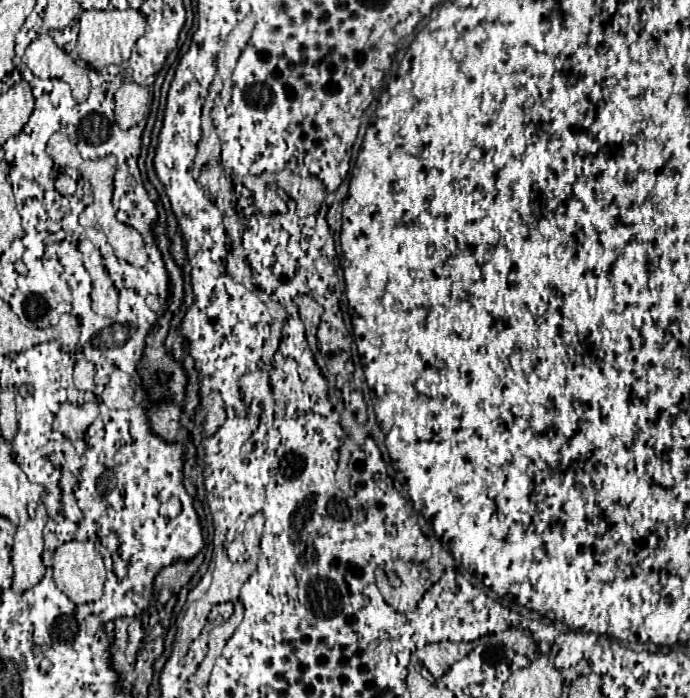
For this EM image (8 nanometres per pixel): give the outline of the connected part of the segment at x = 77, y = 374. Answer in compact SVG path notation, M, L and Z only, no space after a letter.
M85 359L77 361L76 369L74 369L75 387L92 391L95 388L94 375L95 369L90 362Z

